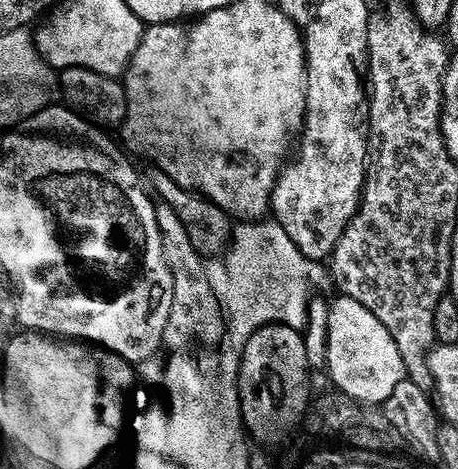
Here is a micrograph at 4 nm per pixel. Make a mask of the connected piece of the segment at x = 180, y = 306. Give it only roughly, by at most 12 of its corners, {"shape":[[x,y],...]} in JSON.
{"shape":[[155,204],[171,276],[162,343],[224,335],[219,302],[183,224]]}

